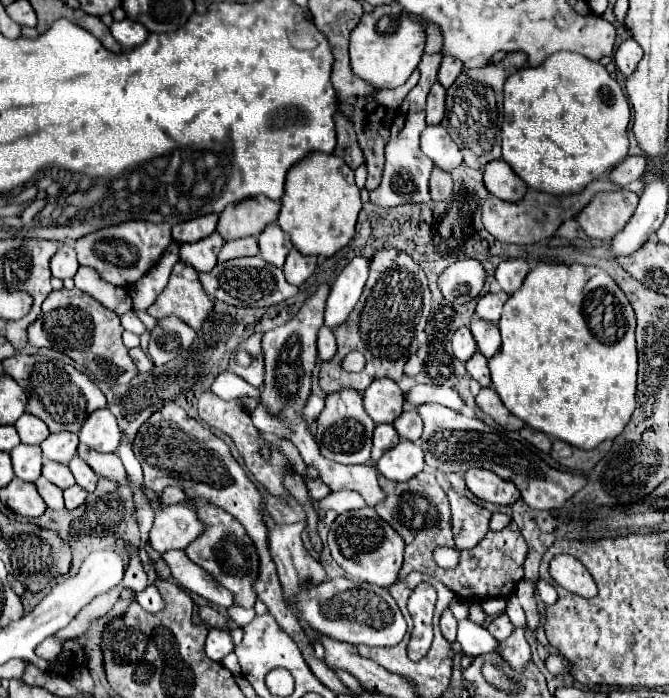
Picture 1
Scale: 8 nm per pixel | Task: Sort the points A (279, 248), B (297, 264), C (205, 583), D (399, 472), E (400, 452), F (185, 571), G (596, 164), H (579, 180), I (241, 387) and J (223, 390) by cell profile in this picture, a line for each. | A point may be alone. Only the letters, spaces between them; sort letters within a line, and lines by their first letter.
A
B
C F
D E
G H
I J

